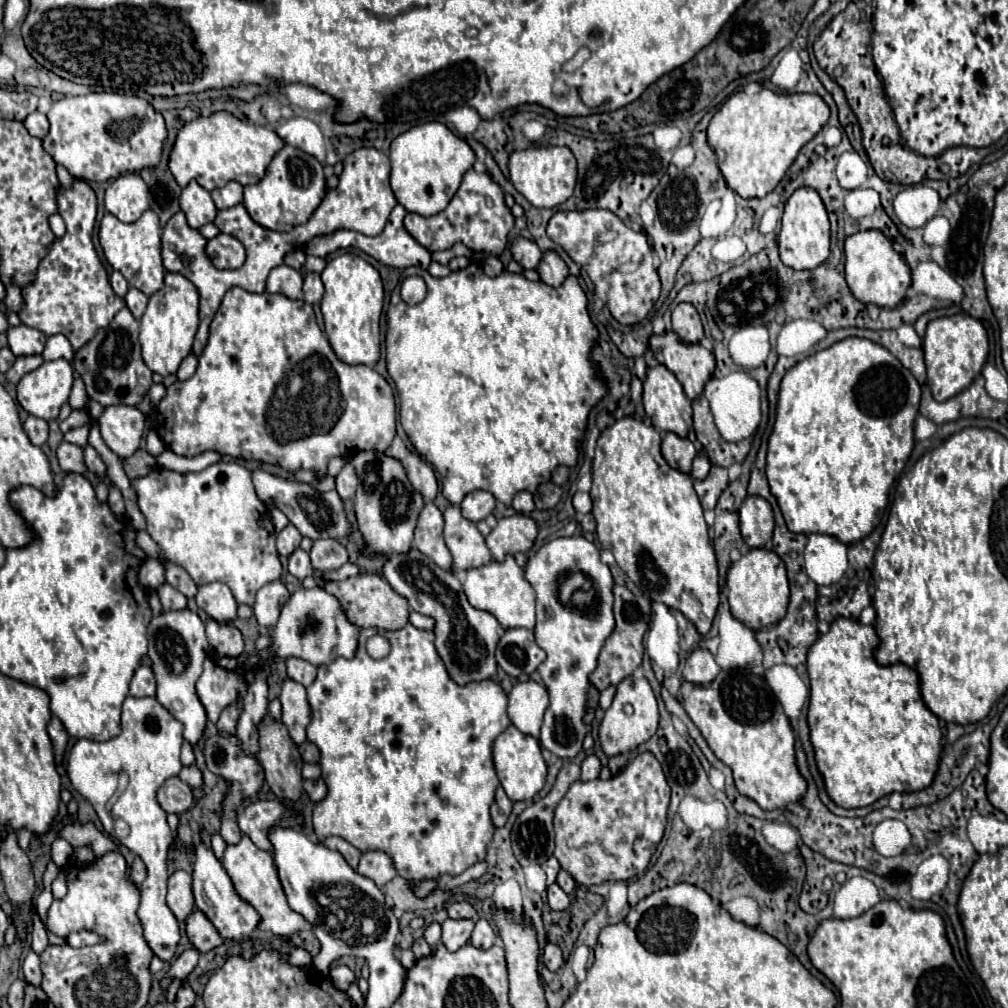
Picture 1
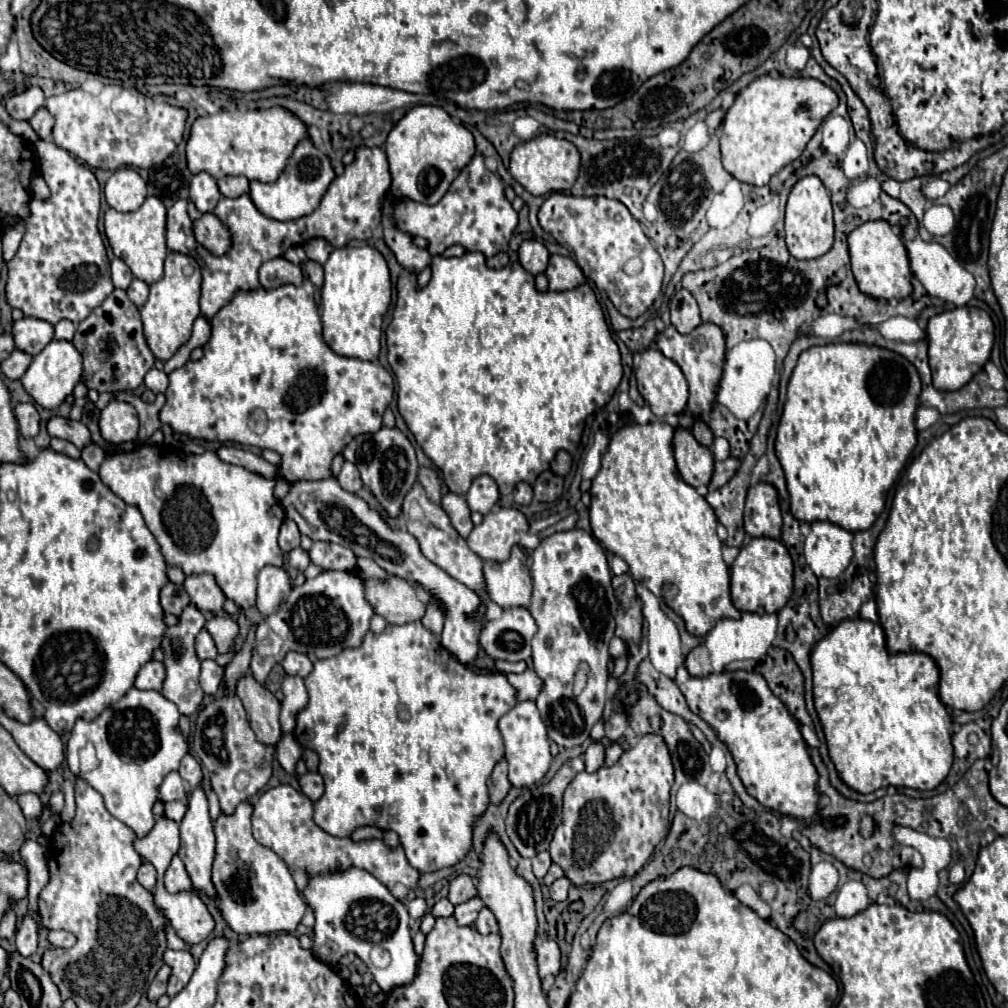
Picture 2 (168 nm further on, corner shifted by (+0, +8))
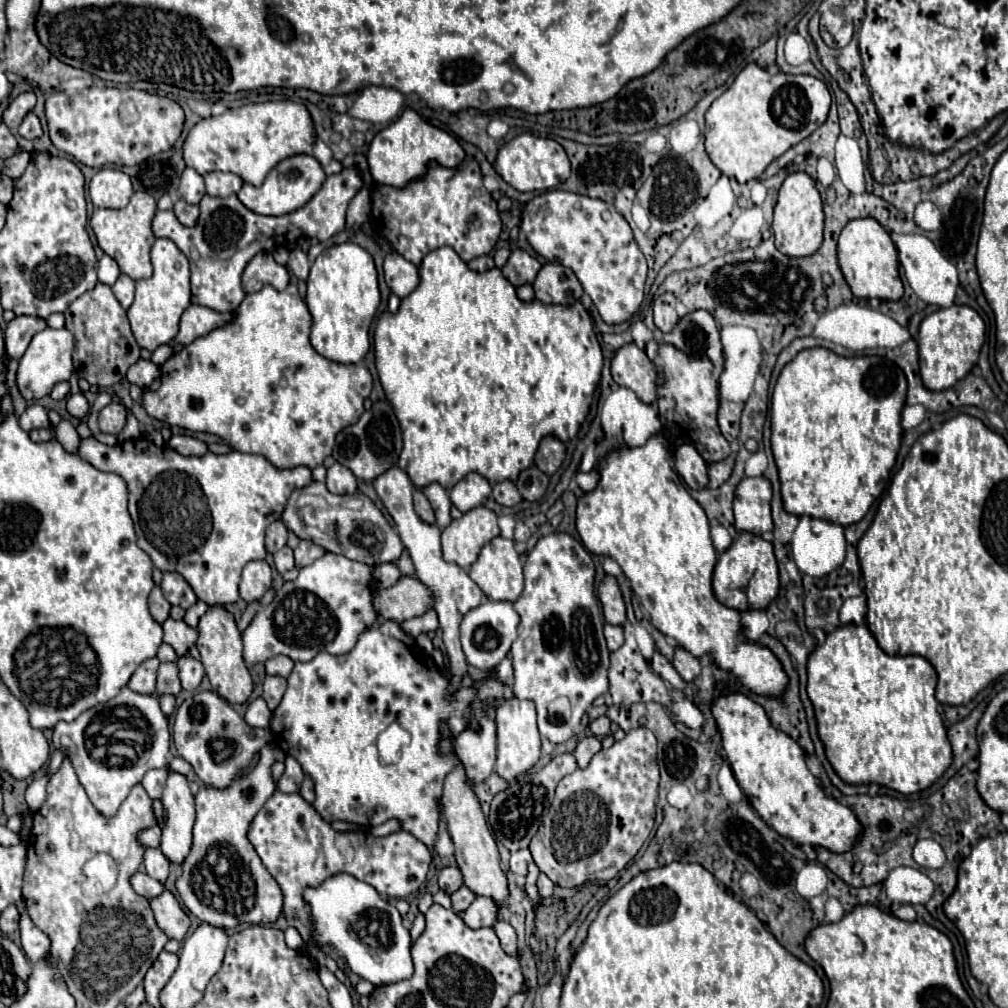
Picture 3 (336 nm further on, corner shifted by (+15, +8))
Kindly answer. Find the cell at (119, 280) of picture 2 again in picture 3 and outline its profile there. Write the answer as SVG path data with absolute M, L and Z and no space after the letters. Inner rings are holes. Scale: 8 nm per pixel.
M103 255L99 259L99 267L97 267L97 273L99 273L99 281L105 283L105 285L113 285L119 277L119 265L109 257L109 255Z

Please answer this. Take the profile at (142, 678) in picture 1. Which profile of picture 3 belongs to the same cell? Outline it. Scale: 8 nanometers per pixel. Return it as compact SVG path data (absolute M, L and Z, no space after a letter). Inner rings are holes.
M147 659L145 663L141 663L137 667L137 671L131 675L129 681L129 689L135 693L145 693L151 695L155 693L155 675L157 675L157 667L159 667L159 659Z

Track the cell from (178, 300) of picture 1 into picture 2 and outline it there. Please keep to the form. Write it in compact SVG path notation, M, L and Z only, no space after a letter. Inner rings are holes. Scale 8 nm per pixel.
M170 251L164 261L164 277L150 285L150 297L140 309L144 335L156 359L162 361L170 359L178 351L178 347L182 347L188 341L192 333L192 323L200 315L198 307L200 285L202 285L200 263L190 255L180 255L176 251Z

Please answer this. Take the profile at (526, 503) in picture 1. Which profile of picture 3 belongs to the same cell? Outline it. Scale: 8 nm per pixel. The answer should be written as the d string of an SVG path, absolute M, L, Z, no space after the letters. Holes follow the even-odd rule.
M501 481L493 485L493 497L501 505L517 505L521 501L521 495L517 487L511 481Z

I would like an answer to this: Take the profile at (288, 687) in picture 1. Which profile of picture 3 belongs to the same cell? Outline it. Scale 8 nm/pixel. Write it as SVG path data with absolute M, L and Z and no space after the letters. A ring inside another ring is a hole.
M265 677L263 699L267 701L267 707L271 711L281 703L285 689L287 689L287 679L285 677Z

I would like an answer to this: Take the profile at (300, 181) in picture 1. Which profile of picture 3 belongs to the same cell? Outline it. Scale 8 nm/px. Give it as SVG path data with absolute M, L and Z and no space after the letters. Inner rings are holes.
M293 155L293 157L287 157L287 159L279 161L269 171L269 175L267 175L267 179L261 187L253 187L253 185L243 183L237 197L253 213L259 213L259 215L285 215L285 213L293 213L295 209L303 207L321 189L323 181L325 181L325 173L323 173L323 169L321 169L321 165L315 157L311 157L311 155Z

